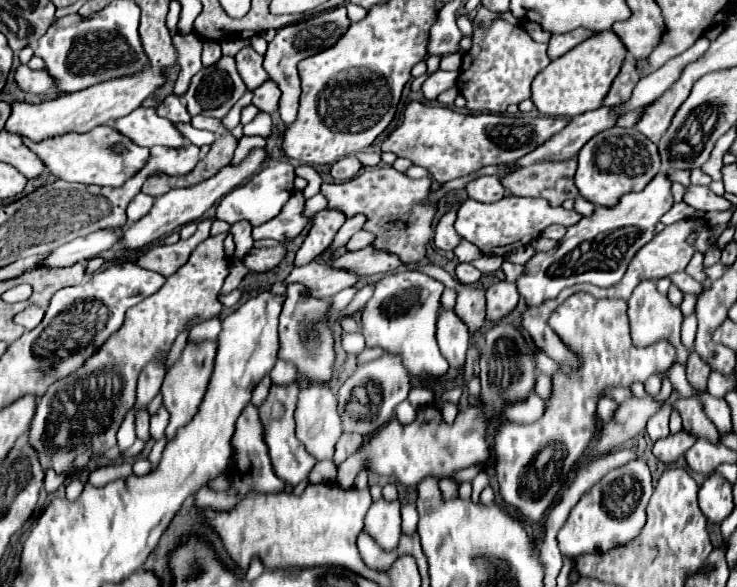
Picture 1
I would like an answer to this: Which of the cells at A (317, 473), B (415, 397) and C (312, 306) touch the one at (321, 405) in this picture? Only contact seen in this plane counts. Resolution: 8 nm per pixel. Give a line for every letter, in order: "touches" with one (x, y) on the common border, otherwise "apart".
A: touches (324, 460)
B: apart
C: touches (316, 384)

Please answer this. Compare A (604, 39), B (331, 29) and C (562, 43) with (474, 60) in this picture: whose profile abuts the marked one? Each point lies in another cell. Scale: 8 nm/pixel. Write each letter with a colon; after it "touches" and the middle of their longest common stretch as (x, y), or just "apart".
A: touches (535, 77)
B: apart
C: touches (547, 53)

